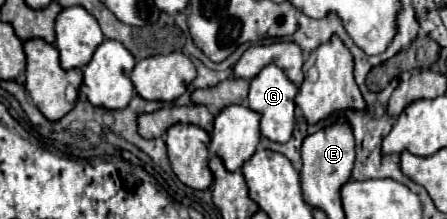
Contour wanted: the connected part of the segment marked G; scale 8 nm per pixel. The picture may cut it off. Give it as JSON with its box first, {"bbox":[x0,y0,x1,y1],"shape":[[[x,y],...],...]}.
{"bbox":[248,65,298,143],"shape":[[[266,65],[252,81],[250,81],[250,95],[248,107],[260,113],[260,133],[272,141],[286,143],[294,129],[294,97],[298,87],[284,75],[284,71],[276,65]]]}

